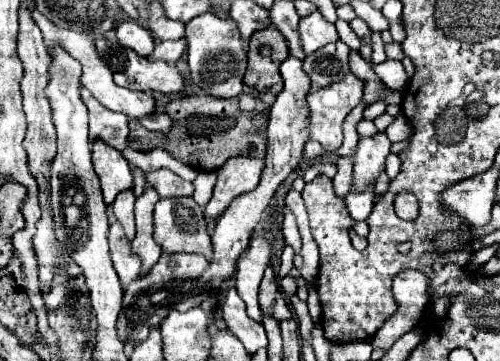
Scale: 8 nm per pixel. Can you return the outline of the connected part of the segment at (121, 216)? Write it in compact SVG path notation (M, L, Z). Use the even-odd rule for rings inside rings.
M126 190L124 194L116 196L116 202L112 204L112 212L116 216L116 220L124 226L126 232L126 240L134 238L134 194L132 190Z

